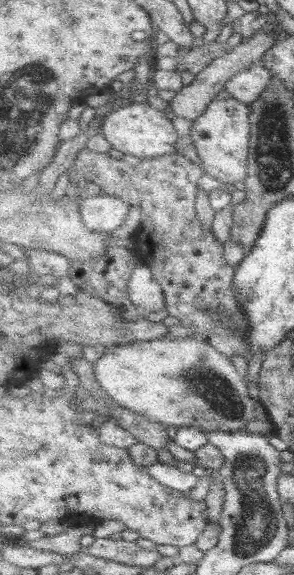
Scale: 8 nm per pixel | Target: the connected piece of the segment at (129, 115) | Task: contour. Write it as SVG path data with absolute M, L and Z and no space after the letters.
M130 102L116 110L109 111L103 117L103 137L114 150L142 160L154 159L176 152L179 134L175 125L166 117L166 111L152 107L148 102Z

